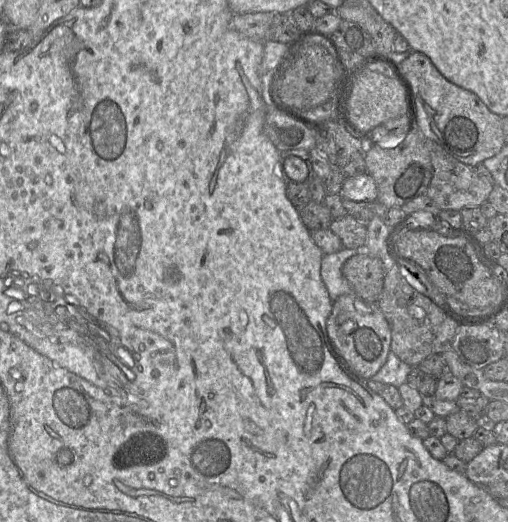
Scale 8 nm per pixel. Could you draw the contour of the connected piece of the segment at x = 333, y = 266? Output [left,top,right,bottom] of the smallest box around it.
[320,245,367,302]

